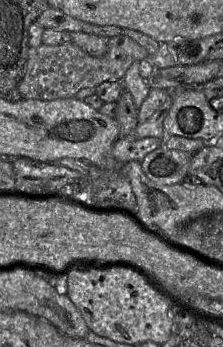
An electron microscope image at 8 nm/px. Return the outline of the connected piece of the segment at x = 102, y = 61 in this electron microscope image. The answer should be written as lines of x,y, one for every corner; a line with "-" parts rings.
124,35
109,39
108,51
102,57
92,57
72,42
54,46
41,44
29,48
26,72
17,90
22,99
73,98
82,89
96,88
105,82
121,82
134,62
145,59
149,59
147,50

